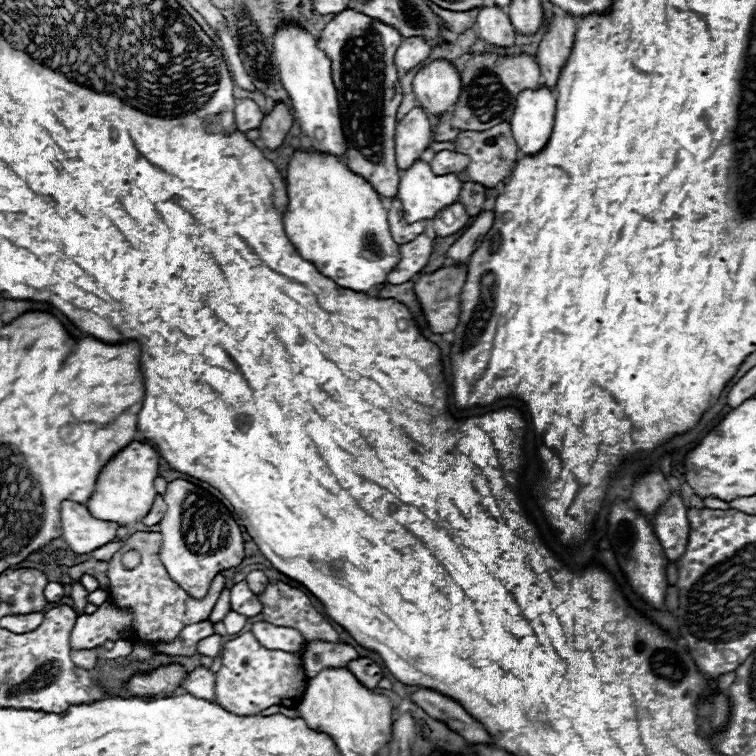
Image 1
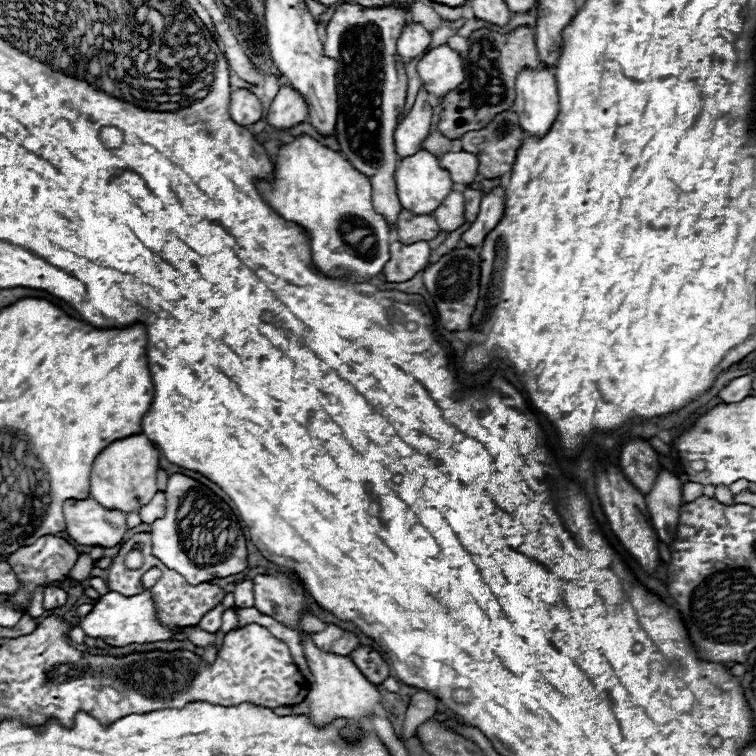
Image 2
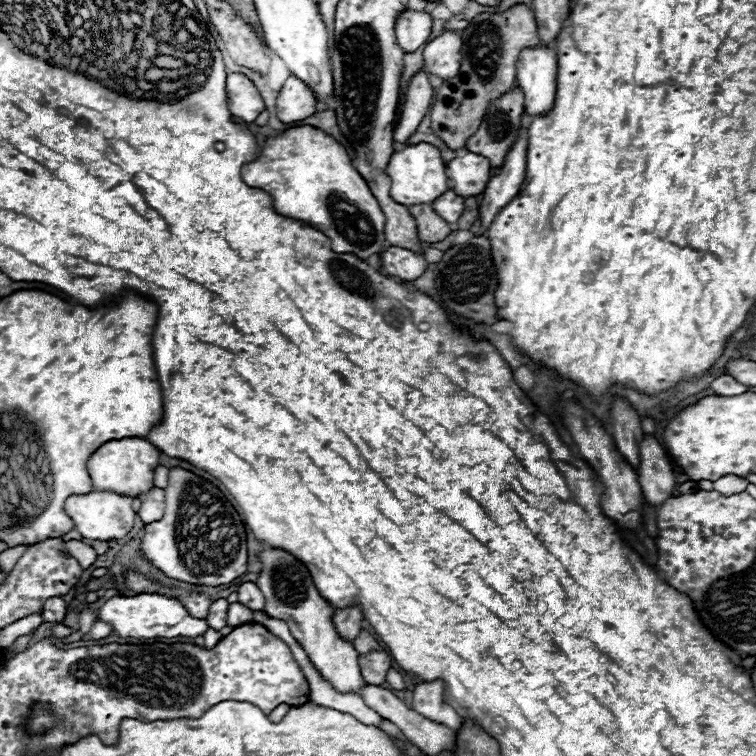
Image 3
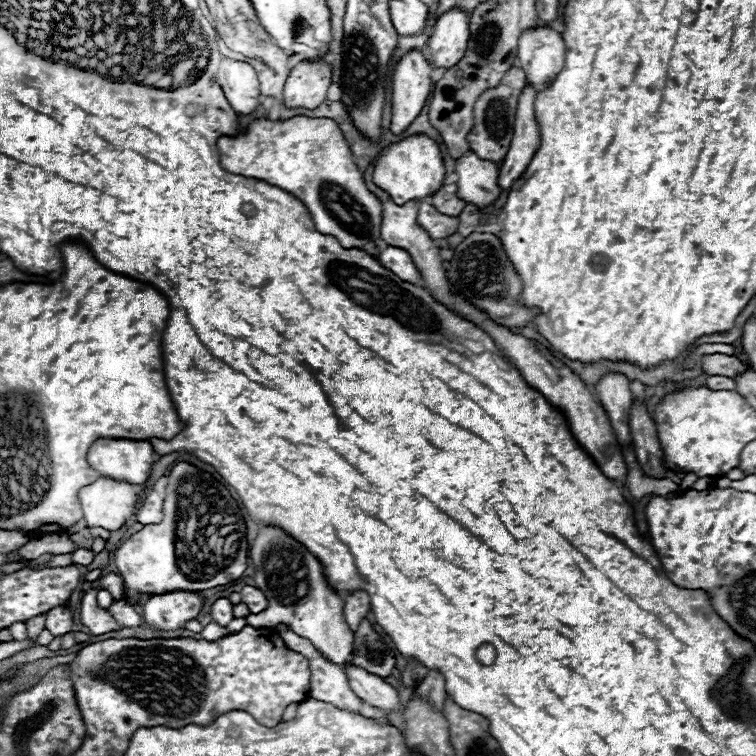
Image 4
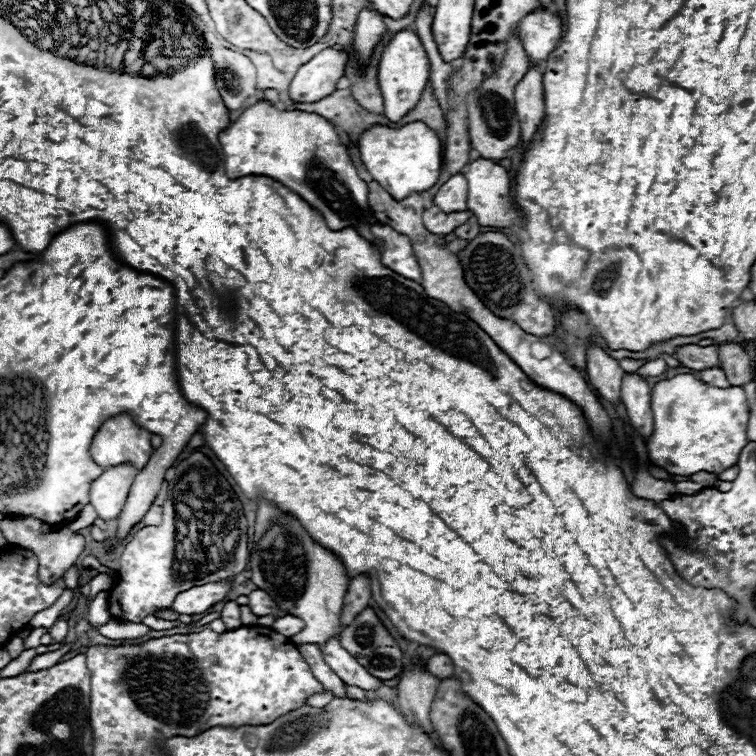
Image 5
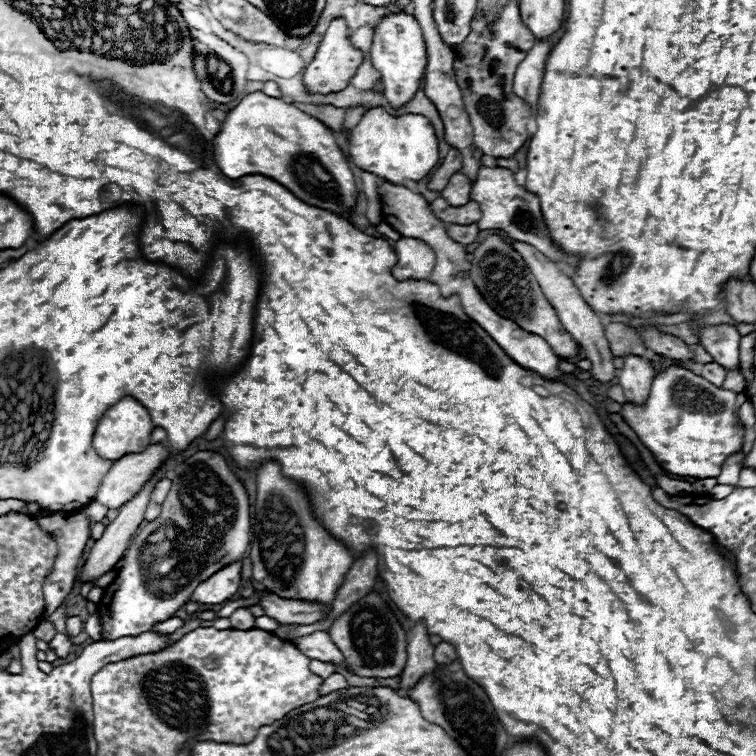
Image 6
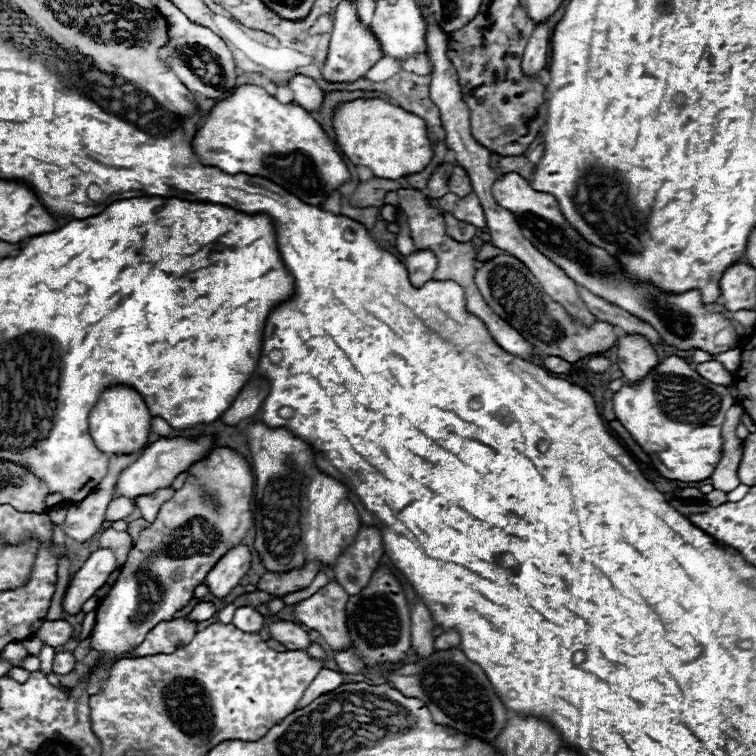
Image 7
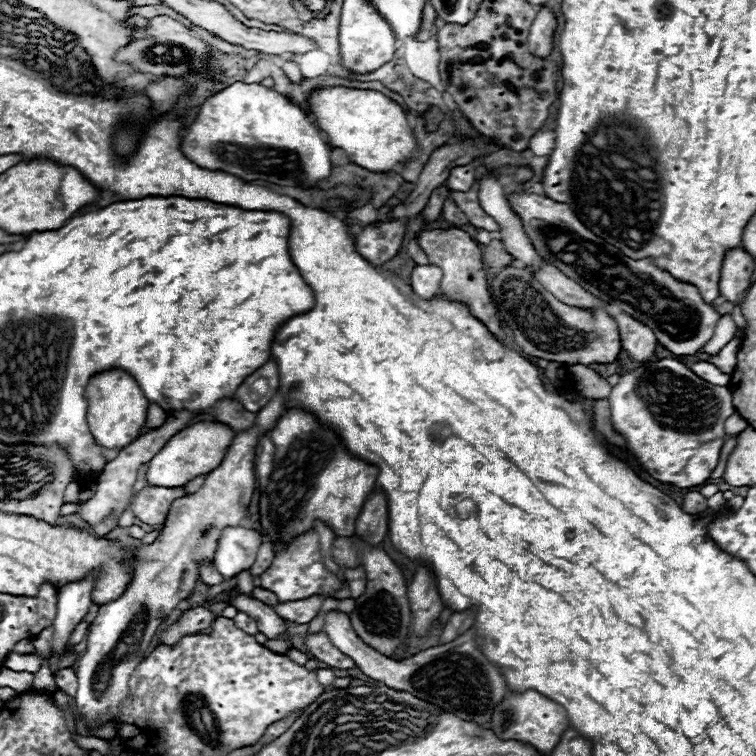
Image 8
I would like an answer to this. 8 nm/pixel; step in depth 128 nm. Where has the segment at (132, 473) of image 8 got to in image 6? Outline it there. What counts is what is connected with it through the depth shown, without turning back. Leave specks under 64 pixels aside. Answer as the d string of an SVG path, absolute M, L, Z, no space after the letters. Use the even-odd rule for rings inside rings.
M54 512L38 516L36 522L56 540L58 546L52 572L44 578L44 586L74 586L78 560L90 538L90 520L82 512L72 516Z

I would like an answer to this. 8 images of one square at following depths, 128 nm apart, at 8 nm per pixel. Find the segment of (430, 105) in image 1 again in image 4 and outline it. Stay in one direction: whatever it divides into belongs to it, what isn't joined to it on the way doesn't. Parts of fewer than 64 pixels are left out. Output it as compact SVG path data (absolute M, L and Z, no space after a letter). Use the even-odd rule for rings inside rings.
M450 10L436 20L434 32L428 40L430 62L436 68L448 70L462 60L466 52L468 36L470 36L468 20L470 20L470 14L460 10Z

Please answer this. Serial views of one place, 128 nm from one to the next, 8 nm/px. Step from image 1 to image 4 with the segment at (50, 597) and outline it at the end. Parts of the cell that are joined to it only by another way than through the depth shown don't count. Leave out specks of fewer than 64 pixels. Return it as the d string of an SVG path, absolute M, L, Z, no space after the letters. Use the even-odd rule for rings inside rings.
M68 606L52 608L52 612L46 614L46 630L50 630L54 636L66 634L72 630L72 612Z

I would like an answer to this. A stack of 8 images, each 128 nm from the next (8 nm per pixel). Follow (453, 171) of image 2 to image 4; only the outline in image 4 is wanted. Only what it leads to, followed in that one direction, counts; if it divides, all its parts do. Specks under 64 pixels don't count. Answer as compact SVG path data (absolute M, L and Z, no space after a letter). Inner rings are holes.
M466 154L456 160L458 196L478 208L490 206L498 196L498 166L492 160L482 160L476 154Z

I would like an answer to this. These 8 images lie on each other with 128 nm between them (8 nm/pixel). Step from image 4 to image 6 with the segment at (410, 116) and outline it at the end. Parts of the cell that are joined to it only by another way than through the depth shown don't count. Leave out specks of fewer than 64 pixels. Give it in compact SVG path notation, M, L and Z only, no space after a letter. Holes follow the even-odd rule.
M404 12L382 18L382 22L378 24L378 28L374 32L374 40L372 40L368 58L370 58L372 66L380 72L380 88L382 88L386 100L390 102L390 106L398 110L400 106L410 102L424 80L424 72L426 72L426 64L428 64L422 30L420 30L420 24L416 22L416 18L408 16Z

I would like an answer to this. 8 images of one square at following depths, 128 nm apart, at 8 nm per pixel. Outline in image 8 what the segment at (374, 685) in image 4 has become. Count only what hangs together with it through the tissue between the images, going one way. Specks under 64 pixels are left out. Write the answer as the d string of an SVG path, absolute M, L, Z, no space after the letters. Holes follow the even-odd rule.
M238 596L234 600L230 600L230 604L234 604L238 610L250 614L256 622L258 622L258 630L268 638L278 638L286 634L286 622L264 602L248 598L248 596Z

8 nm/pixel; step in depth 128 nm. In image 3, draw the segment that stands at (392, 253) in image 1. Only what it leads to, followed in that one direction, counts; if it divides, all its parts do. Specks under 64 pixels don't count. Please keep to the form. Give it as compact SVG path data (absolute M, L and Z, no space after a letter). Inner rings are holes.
M296 126L268 138L260 156L242 166L242 180L268 192L278 214L302 220L328 236L332 252L354 254L364 262L374 254L382 254L386 242L384 214L366 180L352 166L348 152L322 130Z

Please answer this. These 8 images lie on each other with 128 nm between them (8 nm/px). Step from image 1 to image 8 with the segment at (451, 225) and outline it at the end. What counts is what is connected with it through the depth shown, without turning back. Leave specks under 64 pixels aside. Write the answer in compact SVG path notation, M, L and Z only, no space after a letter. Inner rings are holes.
M472 164L452 168L450 178L446 180L446 186L450 190L456 190L456 192L468 192L472 188L472 184L474 184L474 168L472 168Z

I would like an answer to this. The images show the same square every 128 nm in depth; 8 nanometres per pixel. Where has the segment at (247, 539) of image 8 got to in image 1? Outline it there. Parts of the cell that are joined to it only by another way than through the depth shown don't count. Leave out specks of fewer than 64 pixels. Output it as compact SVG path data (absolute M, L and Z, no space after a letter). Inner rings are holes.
M106 600L94 614L78 616L70 634L70 648L86 650L102 646L104 640L122 640L126 638L130 622L132 614L118 610L110 600ZM212 634L204 640L200 640L200 644L198 644L198 652L204 656L210 656L210 658L218 656L220 650L222 650L222 636L218 636L218 634Z

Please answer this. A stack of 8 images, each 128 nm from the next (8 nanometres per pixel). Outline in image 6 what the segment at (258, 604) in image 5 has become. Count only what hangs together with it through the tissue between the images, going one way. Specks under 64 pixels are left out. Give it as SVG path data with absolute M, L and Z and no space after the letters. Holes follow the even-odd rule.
M266 592L258 604L266 612L266 616L278 620L280 624L312 624L316 620L326 618L330 612L330 608L324 608L320 604L310 604L302 600L282 600L270 592Z

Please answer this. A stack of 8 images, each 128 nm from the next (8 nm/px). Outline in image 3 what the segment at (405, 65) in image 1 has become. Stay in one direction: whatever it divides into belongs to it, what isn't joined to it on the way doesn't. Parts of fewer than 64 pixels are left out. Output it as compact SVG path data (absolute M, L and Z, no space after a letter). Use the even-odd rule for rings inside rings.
M404 10L396 20L396 40L404 52L414 52L424 46L432 32L432 18L426 12Z

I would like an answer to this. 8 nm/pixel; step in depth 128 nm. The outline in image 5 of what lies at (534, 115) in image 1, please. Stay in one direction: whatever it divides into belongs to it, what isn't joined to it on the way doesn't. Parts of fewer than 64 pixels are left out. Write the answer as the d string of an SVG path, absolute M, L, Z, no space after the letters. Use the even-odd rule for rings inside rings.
M538 8L520 20L518 34L530 64L540 64L556 50L562 38L562 20L558 14Z

